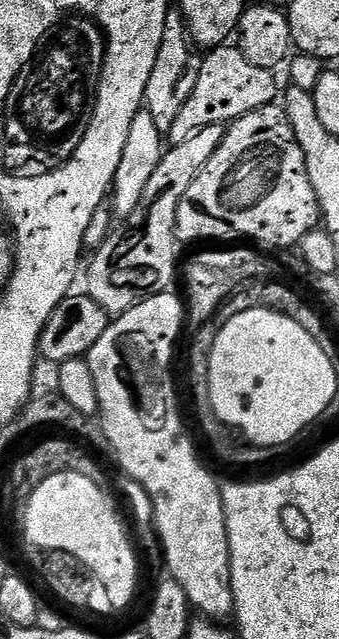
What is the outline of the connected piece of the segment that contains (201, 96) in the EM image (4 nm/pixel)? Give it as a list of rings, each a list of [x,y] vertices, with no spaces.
[[[229,47],[212,49],[202,59],[199,82],[195,82],[195,90],[191,90],[191,98],[187,98],[187,103],[183,105],[183,110],[179,110],[175,123],[167,133],[170,145],[187,142],[187,138],[203,130],[203,126],[215,126],[216,124],[228,126],[243,114],[251,110],[259,110],[278,99],[279,88],[277,92],[277,80],[273,77],[276,75],[270,69],[251,66],[251,62],[247,62],[240,47]]]

